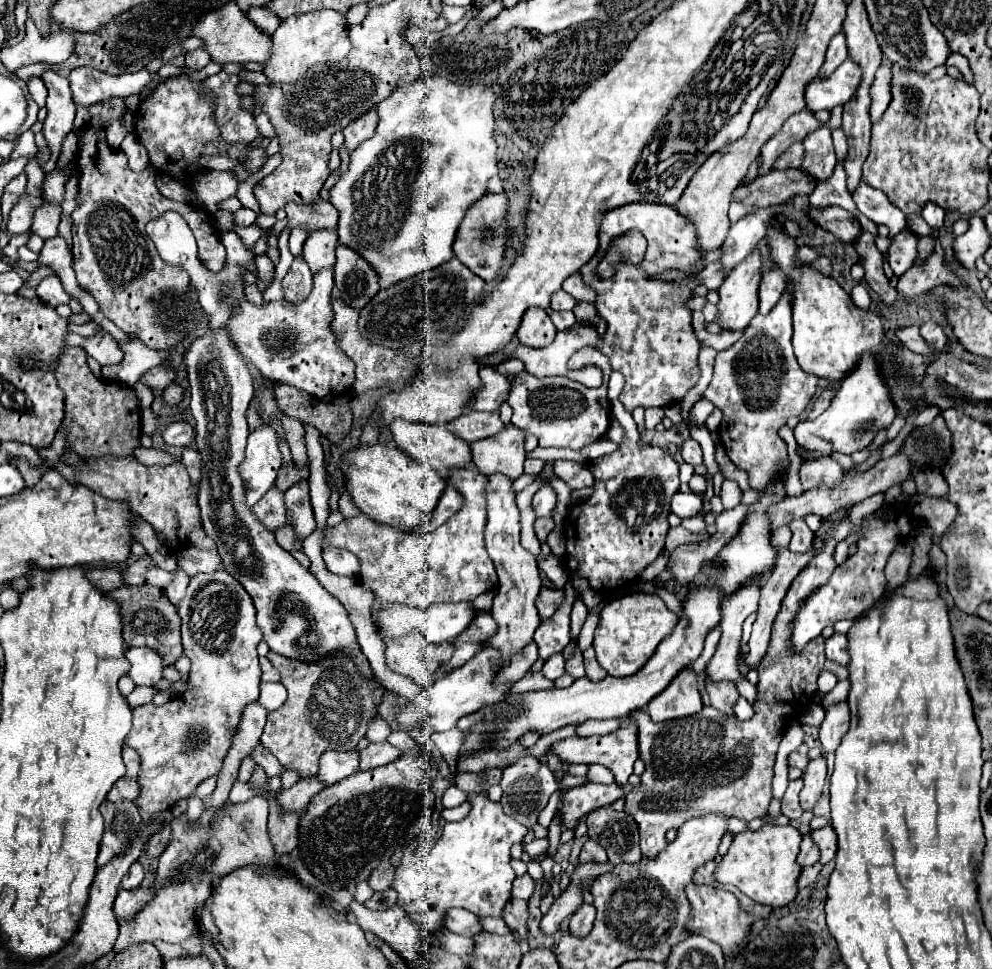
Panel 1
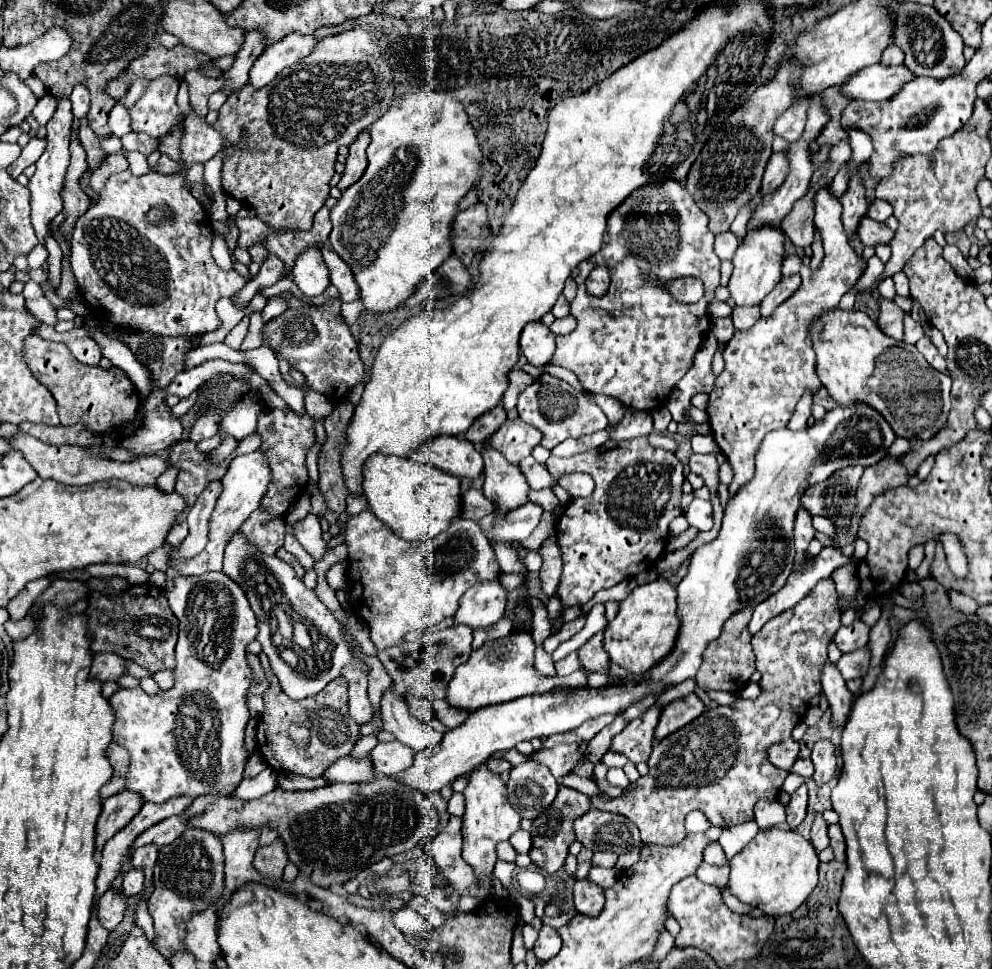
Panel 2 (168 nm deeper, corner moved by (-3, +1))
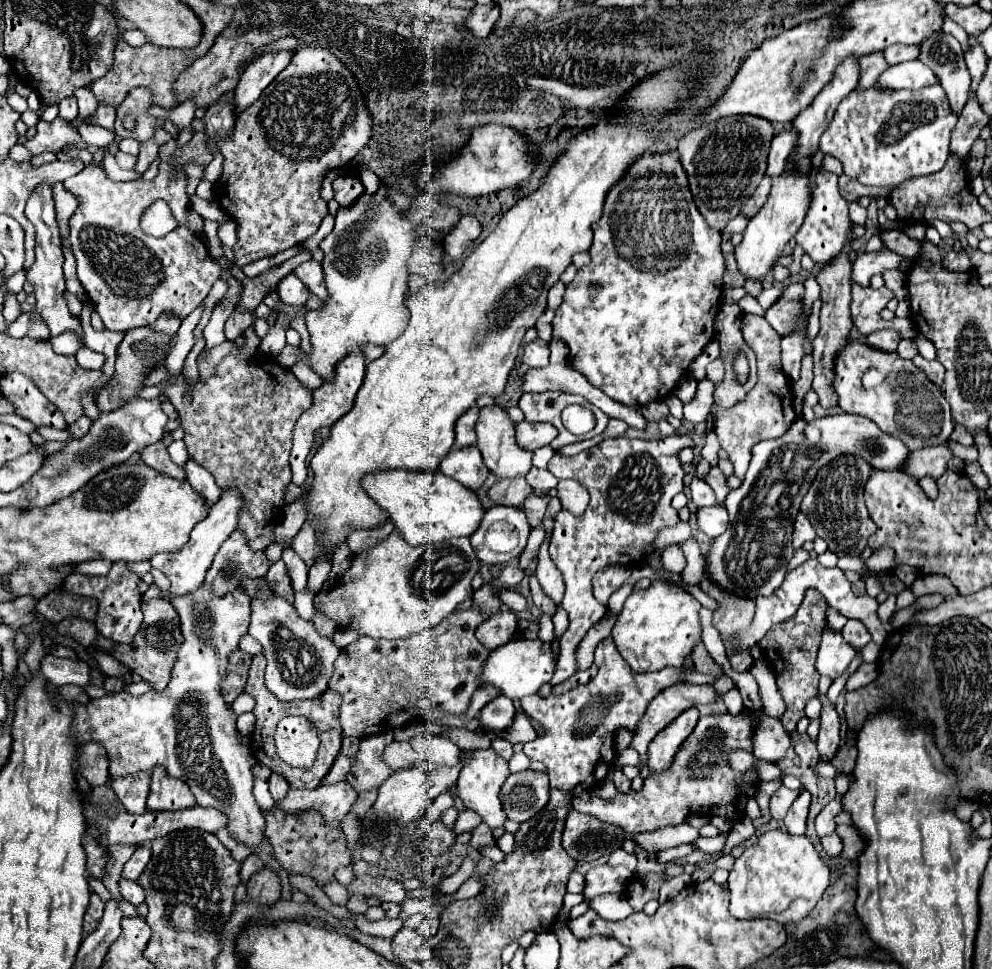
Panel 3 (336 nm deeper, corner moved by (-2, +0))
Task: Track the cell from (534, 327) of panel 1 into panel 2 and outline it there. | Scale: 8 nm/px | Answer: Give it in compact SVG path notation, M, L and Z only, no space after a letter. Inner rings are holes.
M540 321L528 323L520 335L520 349L530 365L544 367L554 355L554 333L550 333Z

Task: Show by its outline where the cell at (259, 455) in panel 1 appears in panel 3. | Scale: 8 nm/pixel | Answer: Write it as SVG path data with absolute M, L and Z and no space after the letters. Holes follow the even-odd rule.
M227 488L223 492L223 496L219 498L219 502L209 508L207 518L195 524L195 528L191 530L189 542L181 550L159 552L149 560L153 568L161 570L171 580L171 588L169 588L171 594L189 594L189 592L195 592L203 584L205 572L209 570L209 564L213 564L213 556L217 554L217 548L221 548L221 544L229 538L229 534L239 524L239 510L243 508L243 504L245 504L245 500L243 500L241 492L237 488Z

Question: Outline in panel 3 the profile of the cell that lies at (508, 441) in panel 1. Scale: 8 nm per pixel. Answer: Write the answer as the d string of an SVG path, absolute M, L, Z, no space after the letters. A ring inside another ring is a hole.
M527 420L515 424L515 440L523 450L535 450L547 446L555 436L557 430L553 424L531 424Z

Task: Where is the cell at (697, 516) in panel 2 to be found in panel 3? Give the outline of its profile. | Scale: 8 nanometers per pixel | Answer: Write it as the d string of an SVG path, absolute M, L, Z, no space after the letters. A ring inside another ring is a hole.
M705 506L697 508L697 528L711 538L721 536L727 530L729 518L723 506Z

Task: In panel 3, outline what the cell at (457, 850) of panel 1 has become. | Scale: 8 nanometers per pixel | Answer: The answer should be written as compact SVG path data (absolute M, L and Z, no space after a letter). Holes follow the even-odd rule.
M489 748L489 750L469 752L469 756L465 758L465 766L461 768L461 774L457 780L457 796L463 800L465 808L477 812L491 830L503 828L503 824L507 822L505 810L501 806L501 800L499 800L499 792L501 792L501 786L503 786L507 776L509 776L507 762Z

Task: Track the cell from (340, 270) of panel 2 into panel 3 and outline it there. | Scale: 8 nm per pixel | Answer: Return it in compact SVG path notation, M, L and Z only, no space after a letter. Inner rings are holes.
M309 260L301 266L295 268L295 274L307 284L307 288L317 294L321 300L327 300L329 298L329 290L325 288L325 276L321 272L321 262L317 260Z

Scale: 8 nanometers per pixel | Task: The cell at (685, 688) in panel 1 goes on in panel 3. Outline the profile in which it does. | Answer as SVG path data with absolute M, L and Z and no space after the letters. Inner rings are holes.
M695 706L687 708L653 738L653 742L649 744L649 760L647 760L651 772L659 774L671 764L677 748L693 732L697 720L699 720L699 710Z

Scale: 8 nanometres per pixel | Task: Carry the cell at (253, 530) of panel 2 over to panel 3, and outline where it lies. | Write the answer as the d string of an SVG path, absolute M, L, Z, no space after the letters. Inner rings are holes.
M235 530L221 544L205 576L205 584L211 584L217 596L223 596L239 586L243 574L259 578L265 576L267 570L269 570L269 560L265 550L253 552L245 542L245 534L241 530Z

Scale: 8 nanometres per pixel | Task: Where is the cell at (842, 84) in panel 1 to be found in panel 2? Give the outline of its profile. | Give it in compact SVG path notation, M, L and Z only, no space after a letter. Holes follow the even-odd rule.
M880 63L858 71L844 83L844 95L848 99L884 101L894 97L916 75L906 65L884 67Z

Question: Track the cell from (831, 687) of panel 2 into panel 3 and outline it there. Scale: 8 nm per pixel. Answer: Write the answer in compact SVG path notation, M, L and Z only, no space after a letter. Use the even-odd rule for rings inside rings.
M829 628L823 632L823 640L819 646L819 656L815 668L819 674L837 680L849 668L851 660L855 658L855 650L841 638L839 632L831 632Z

